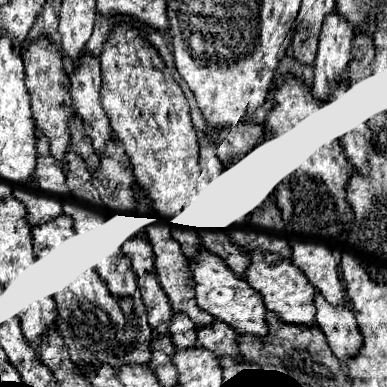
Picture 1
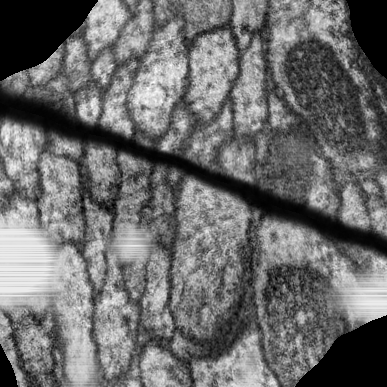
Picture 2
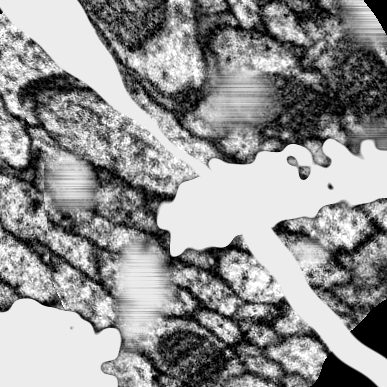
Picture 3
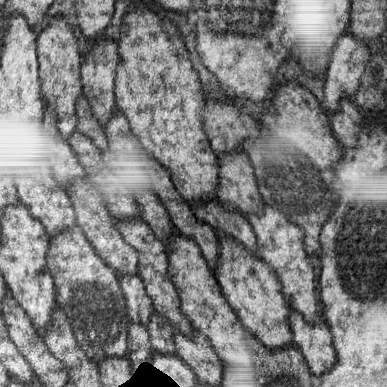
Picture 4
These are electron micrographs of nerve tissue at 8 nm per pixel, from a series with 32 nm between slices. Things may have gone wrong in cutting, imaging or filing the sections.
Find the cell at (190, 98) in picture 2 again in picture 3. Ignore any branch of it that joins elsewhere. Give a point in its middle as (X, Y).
(338, 223)

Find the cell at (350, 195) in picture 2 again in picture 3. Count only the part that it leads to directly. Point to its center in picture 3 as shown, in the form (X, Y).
(281, 24)

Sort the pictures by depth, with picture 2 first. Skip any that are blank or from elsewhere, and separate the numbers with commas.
2, 3, 1, 4

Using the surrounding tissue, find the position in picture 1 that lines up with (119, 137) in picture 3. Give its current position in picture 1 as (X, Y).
(154, 131)

